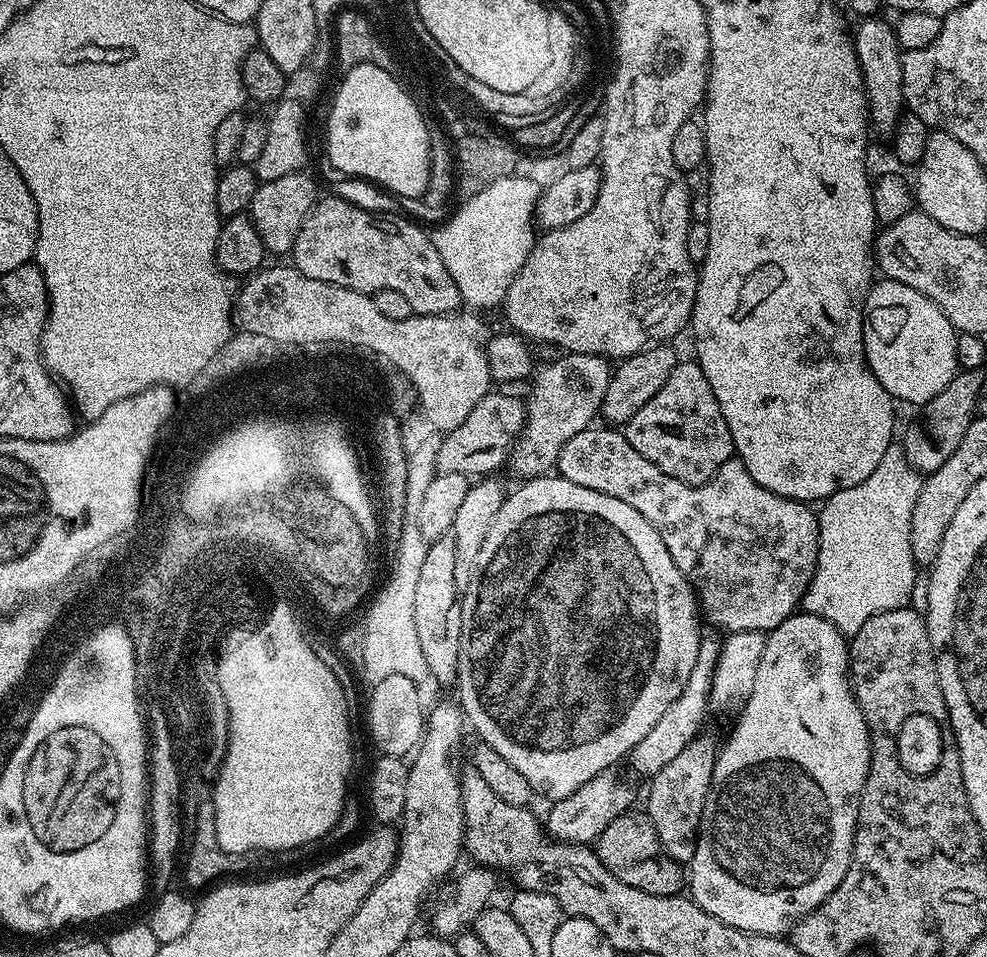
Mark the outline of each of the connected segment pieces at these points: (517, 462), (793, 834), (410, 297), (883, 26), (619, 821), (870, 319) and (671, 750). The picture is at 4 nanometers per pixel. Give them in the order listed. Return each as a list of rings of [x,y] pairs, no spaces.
[[[564,352],[557,360],[550,361],[541,372],[539,369],[535,373],[531,381],[532,393],[526,396],[524,429],[512,443],[510,453],[510,468],[512,464],[520,478],[551,473],[562,446],[566,446],[574,434],[593,427],[595,420],[592,419],[601,415],[613,371],[613,365],[603,356]]]
[[[807,614],[787,616],[778,627],[767,633],[752,693],[743,701],[740,710],[740,721],[737,722],[732,737],[725,742],[720,757],[718,755],[715,757],[712,766],[712,785],[700,819],[700,831],[695,839],[694,858],[690,862],[690,888],[692,884],[690,899],[699,908],[706,910],[706,914],[718,918],[726,926],[734,926],[743,932],[780,938],[797,921],[828,901],[828,895],[835,892],[836,887],[840,885],[852,861],[852,843],[856,840],[856,806],[862,786],[868,777],[874,744],[873,741],[868,741],[868,736],[870,737],[868,723],[852,696],[852,685],[848,679],[848,644],[844,633],[820,616]]]
[[[333,194],[328,198],[321,199],[312,209],[302,230],[298,230],[290,253],[291,263],[306,274],[306,278],[318,278],[318,282],[330,282],[334,286],[365,294],[398,290],[398,294],[410,302],[413,313],[418,316],[447,316],[461,307],[458,286],[454,286],[454,278],[450,278],[450,270],[446,270],[446,264],[442,262],[427,231],[424,233],[418,225],[408,220],[399,220],[396,214],[367,212]]]
[[[864,18],[854,28],[854,43],[860,73],[864,79],[864,96],[868,99],[868,118],[873,129],[876,128],[885,138],[896,131],[901,116],[905,115],[904,87],[902,86],[902,49],[896,37],[895,27],[880,18]]]
[[[629,810],[624,815],[614,818],[606,830],[594,841],[594,851],[602,866],[614,874],[626,886],[634,886],[646,894],[655,896],[674,896],[685,887],[685,869],[676,860],[671,860],[664,852],[664,845],[660,843],[654,826],[647,815],[635,816],[635,811]]]
[[[887,278],[877,279],[875,283],[869,287],[868,297],[864,299],[864,353],[868,359],[870,370],[874,374],[874,378],[878,378],[878,382],[882,382],[882,386],[892,395],[893,401],[900,402],[900,400],[905,400],[908,404],[923,406],[927,404],[929,400],[934,399],[938,394],[942,394],[942,390],[946,390],[946,386],[954,379],[958,371],[956,362],[957,335],[956,329],[953,328],[951,322],[946,318],[946,314],[942,314],[942,310],[937,304],[930,302],[930,298],[926,298],[926,294],[922,294],[902,282],[894,282]]]
[[[702,654],[696,659],[696,665],[694,670],[690,670],[690,678],[686,682],[682,694],[669,706],[666,714],[662,714],[662,718],[658,718],[658,722],[654,722],[654,730],[650,730],[650,734],[646,734],[646,738],[642,738],[642,742],[638,742],[638,746],[632,748],[630,761],[632,760],[632,768],[638,775],[650,778],[654,774],[658,774],[658,770],[662,770],[662,766],[674,762],[674,758],[678,758],[678,754],[689,751],[690,745],[693,743],[691,740],[700,732],[704,711],[709,711],[710,708],[712,678],[715,669],[716,663],[713,655]]]

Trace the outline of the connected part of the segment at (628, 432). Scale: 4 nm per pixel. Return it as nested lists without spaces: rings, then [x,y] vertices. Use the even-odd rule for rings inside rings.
[[[677,363],[670,378],[666,378],[666,386],[662,386],[662,390],[658,390],[658,394],[654,394],[654,398],[650,398],[650,402],[646,402],[646,406],[642,406],[638,414],[628,420],[623,433],[630,446],[634,446],[634,450],[638,450],[642,458],[654,462],[658,470],[662,470],[670,478],[678,478],[684,484],[695,486],[712,479],[723,464],[733,459],[734,449],[730,426],[726,426],[726,418],[722,418],[722,410],[714,398],[714,390],[710,390],[710,382],[706,382],[706,374],[699,363],[691,363]]]

